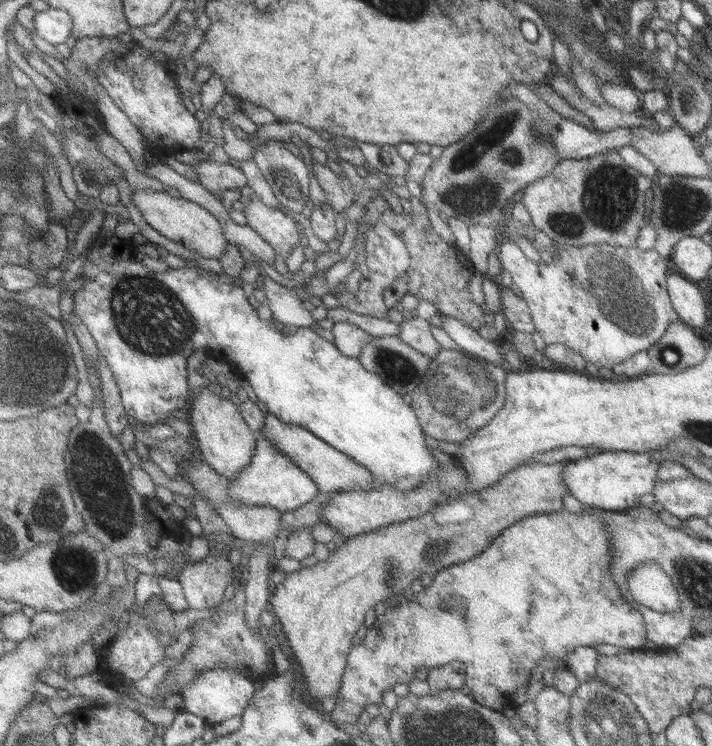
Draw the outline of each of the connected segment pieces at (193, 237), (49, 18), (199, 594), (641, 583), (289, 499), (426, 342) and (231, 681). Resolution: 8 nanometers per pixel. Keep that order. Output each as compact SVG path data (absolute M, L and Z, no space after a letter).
M152 189L136 191L132 196L132 201L145 222L165 238L180 242L203 258L220 259L223 256L229 242L225 238L219 219L211 211L188 199L175 198L165 191L156 192Z
M49 6L44 11L39 11L35 17L36 34L51 43L72 43L73 18L66 10Z
M216 554L185 566L178 581L184 589L188 609L200 611L221 605L225 601L227 586L235 584L233 572L237 569Z
M642 563L637 569L634 569L629 575L624 576L624 583L631 593L635 602L641 604L644 608L653 610L657 613L672 614L680 608L677 592L670 582L670 579L653 563Z
M259 437L253 461L245 467L229 485L231 500L247 506L273 506L277 510L291 512L317 496L316 483L293 460L277 450L267 438Z
M411 314L411 318L397 324L396 338L412 350L433 360L441 348L432 338L429 326L426 320Z
M219 668L219 671L202 673L193 685L187 685L184 690L185 710L206 720L210 726L221 724L233 716L243 716L247 705L256 694L255 684L238 671L231 668Z

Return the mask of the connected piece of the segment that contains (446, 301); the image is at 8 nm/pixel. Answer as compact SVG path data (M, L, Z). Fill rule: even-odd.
M378 194L375 198L371 198L371 202L365 206L366 210L363 210L363 217L357 223L357 230L361 234L367 228L373 226L374 223L381 222L381 224L385 224L401 238L401 242L405 244L407 254L409 254L411 266L407 268L403 275L397 277L391 285L383 289L382 300L385 300L385 306L393 304L395 300L399 300L404 294L419 296L419 292L417 292L417 274L421 274L421 290L423 290L421 299L431 300L431 303L435 302L437 304L435 294L439 294L439 300L443 302L443 306L455 306L455 308L436 308L438 313L443 314L443 316L449 316L449 318L455 318L455 320L465 323L465 326L477 331L480 326L485 324L483 320L485 311L471 300L468 291L469 279L475 273L474 266L471 262L467 262L465 258L459 260L455 247L443 242L439 234L433 232L433 228L429 224L429 218L426 216L426 210L419 198L411 197L409 202L411 204L411 212L409 214L404 212L395 214L395 212L390 210L387 202Z

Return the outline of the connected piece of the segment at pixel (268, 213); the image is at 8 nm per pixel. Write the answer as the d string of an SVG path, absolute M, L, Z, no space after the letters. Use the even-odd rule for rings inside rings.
M249 185L241 189L240 202L246 224L257 231L283 258L289 258L295 244L301 240L299 223L281 210L266 206Z

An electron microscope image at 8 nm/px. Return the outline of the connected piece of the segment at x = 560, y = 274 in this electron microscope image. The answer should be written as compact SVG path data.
M499 241L495 253L501 270L509 273L513 286L521 292L534 331L545 345L565 346L573 354L579 355L583 362L613 368L613 365L631 355L649 349L662 336L667 325L678 320L665 286L669 262L652 248L639 250L632 245L610 247L605 243L581 245L562 250L557 260L545 263L527 259L513 242Z

